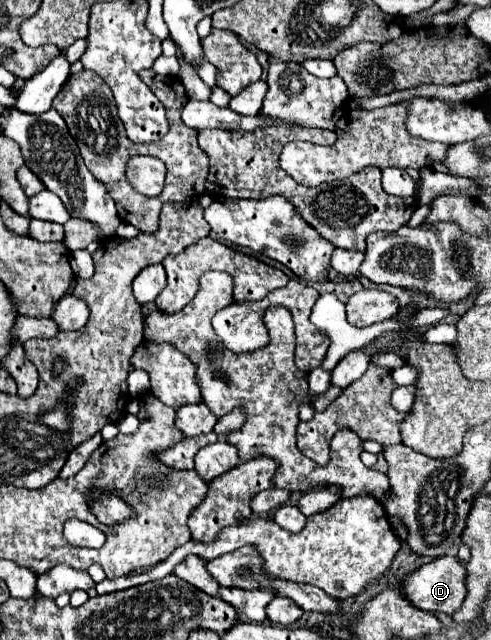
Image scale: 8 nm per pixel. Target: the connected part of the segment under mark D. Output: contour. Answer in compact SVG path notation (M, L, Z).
M442 556L430 564L424 564L422 568L418 568L416 572L412 572L404 582L402 582L402 594L412 600L412 604L420 610L426 612L446 612L446 614L454 614L458 612L458 608L462 606L462 600L466 596L466 568L462 562L458 562L458 558L452 556Z

